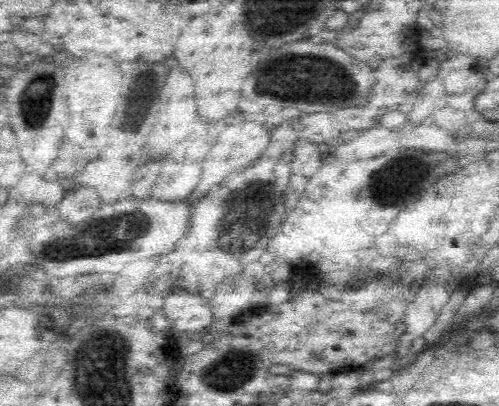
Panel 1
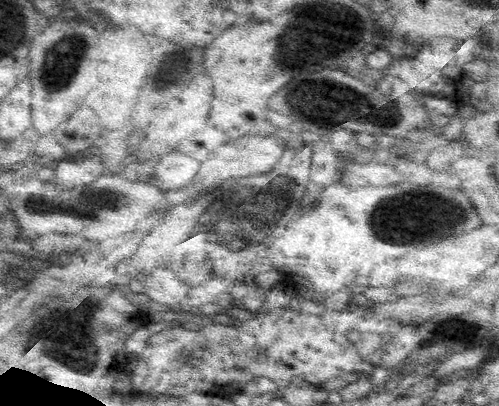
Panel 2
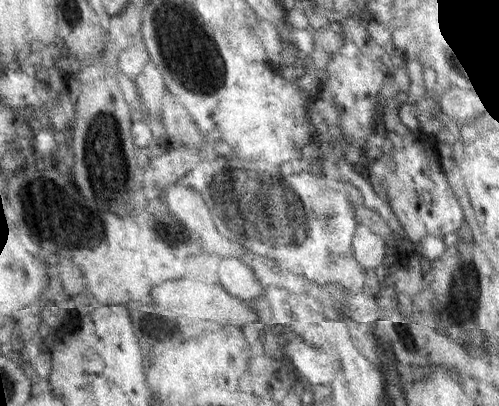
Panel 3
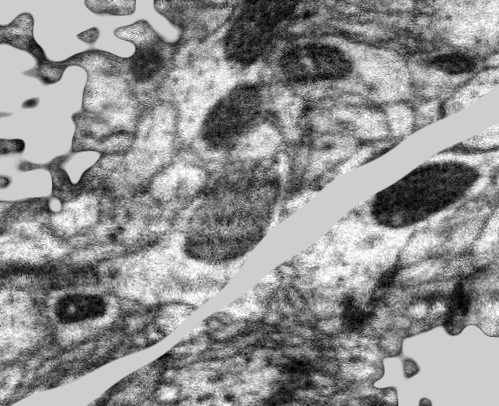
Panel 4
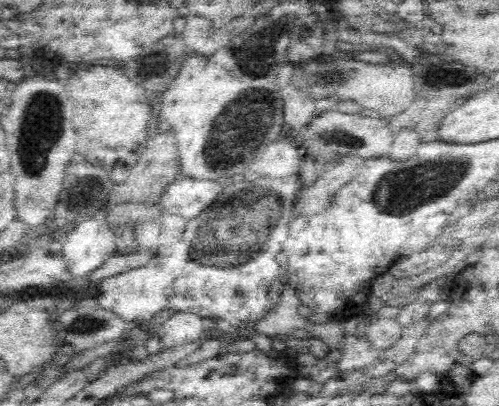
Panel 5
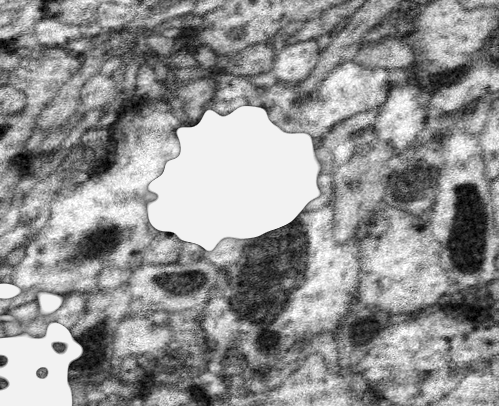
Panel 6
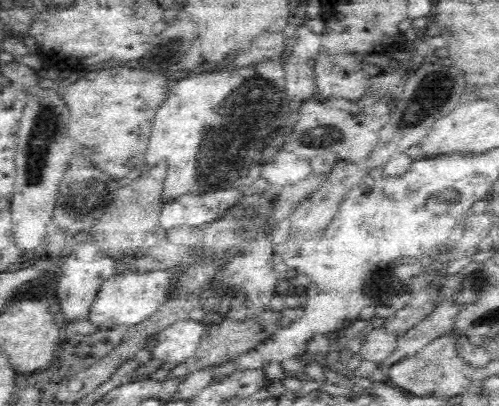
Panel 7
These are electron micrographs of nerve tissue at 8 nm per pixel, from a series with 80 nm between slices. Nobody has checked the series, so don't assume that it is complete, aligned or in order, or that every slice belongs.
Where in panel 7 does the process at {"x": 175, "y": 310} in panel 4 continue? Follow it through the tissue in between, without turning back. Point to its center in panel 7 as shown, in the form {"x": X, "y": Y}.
{"x": 178, "y": 342}

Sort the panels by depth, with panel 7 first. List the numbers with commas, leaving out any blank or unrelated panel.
7, 6, 5, 4, 3, 2, 1

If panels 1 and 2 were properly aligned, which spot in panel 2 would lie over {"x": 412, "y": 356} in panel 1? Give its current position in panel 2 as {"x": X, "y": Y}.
{"x": 373, "y": 388}

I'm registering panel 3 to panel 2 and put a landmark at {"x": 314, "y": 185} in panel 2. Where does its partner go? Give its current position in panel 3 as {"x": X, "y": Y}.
{"x": 204, "y": 159}

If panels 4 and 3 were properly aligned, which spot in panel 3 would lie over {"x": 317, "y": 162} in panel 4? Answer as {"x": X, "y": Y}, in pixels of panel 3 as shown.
{"x": 200, "y": 133}

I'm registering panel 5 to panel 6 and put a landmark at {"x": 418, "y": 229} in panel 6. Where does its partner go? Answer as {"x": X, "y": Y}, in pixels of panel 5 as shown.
{"x": 88, "y": 148}

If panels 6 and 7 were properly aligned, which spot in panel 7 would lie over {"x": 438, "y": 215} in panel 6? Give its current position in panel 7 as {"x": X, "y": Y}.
{"x": 66, "y": 158}

